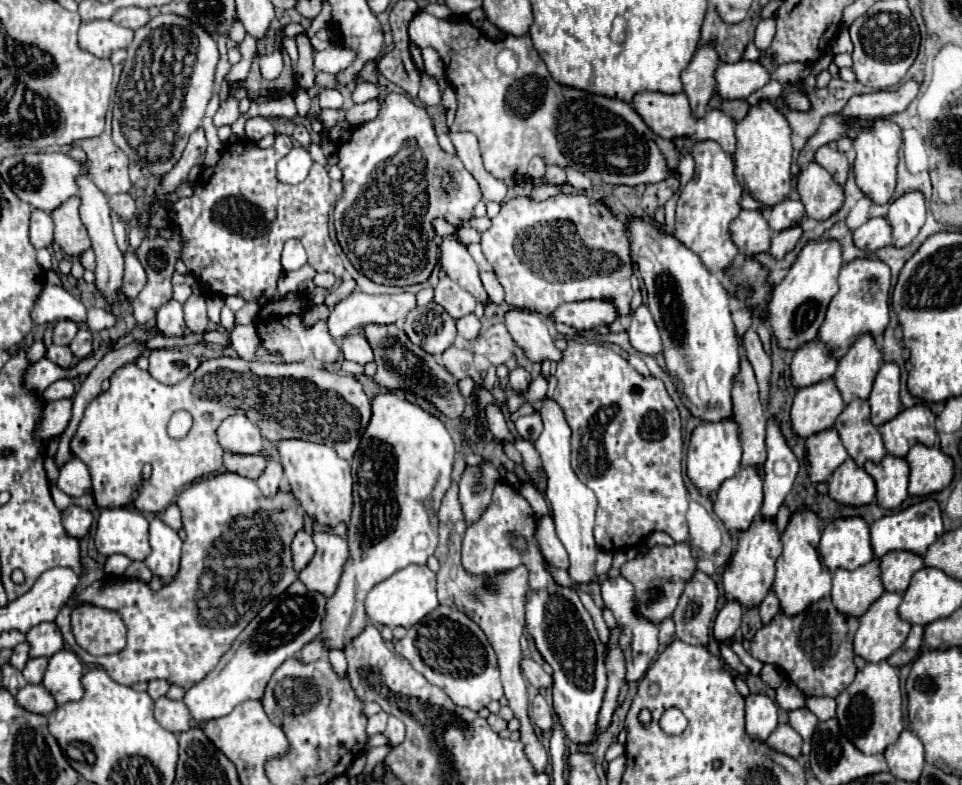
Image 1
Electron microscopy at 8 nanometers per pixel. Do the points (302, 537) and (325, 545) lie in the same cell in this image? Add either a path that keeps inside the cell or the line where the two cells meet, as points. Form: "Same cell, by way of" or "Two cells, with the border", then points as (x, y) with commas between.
Two cells, with the border (298, 573), (304, 571), (304, 568), (308, 566), (310, 560), (314, 558), (314, 554), (316, 553), (316, 544), (314, 544), (313, 534)

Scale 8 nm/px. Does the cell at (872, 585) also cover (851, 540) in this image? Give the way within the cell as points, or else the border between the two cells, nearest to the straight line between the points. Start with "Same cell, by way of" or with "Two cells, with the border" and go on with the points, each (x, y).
Two cells, with the border (833, 573), (838, 568), (855, 570), (871, 562), (875, 557)

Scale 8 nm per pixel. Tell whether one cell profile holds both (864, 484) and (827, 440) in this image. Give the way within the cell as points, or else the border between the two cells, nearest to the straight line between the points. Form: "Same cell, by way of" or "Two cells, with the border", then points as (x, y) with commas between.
Two cells, with the border (827, 481), (829, 481), (829, 479), (832, 477), (832, 474), (840, 467), (840, 464), (843, 464), (849, 457)

